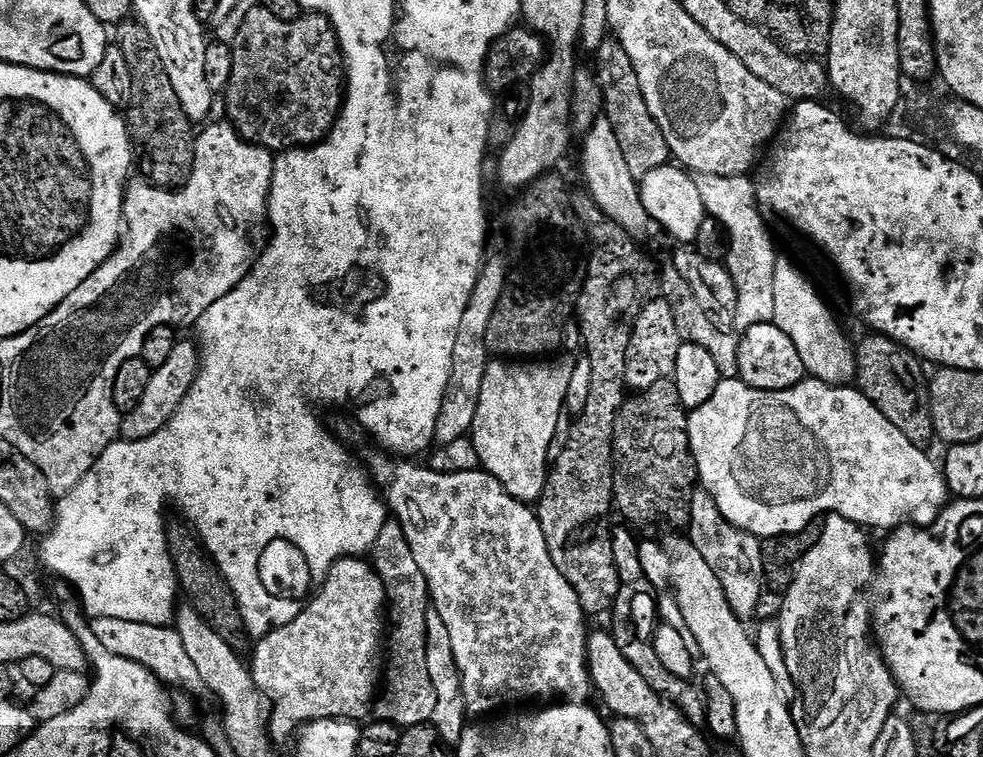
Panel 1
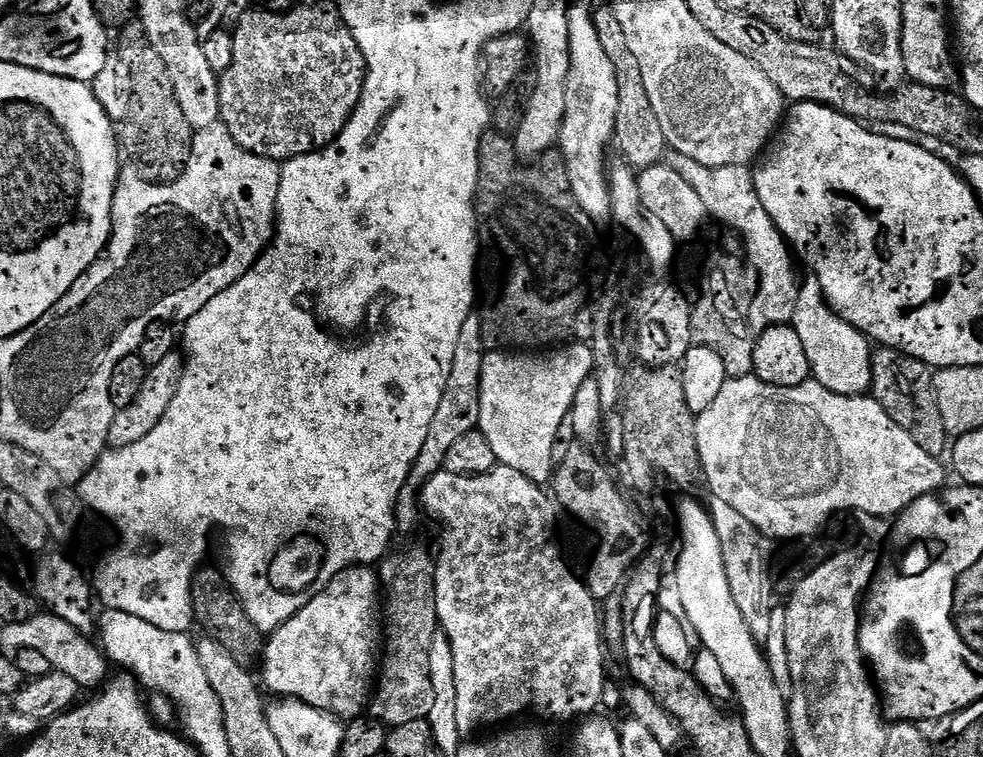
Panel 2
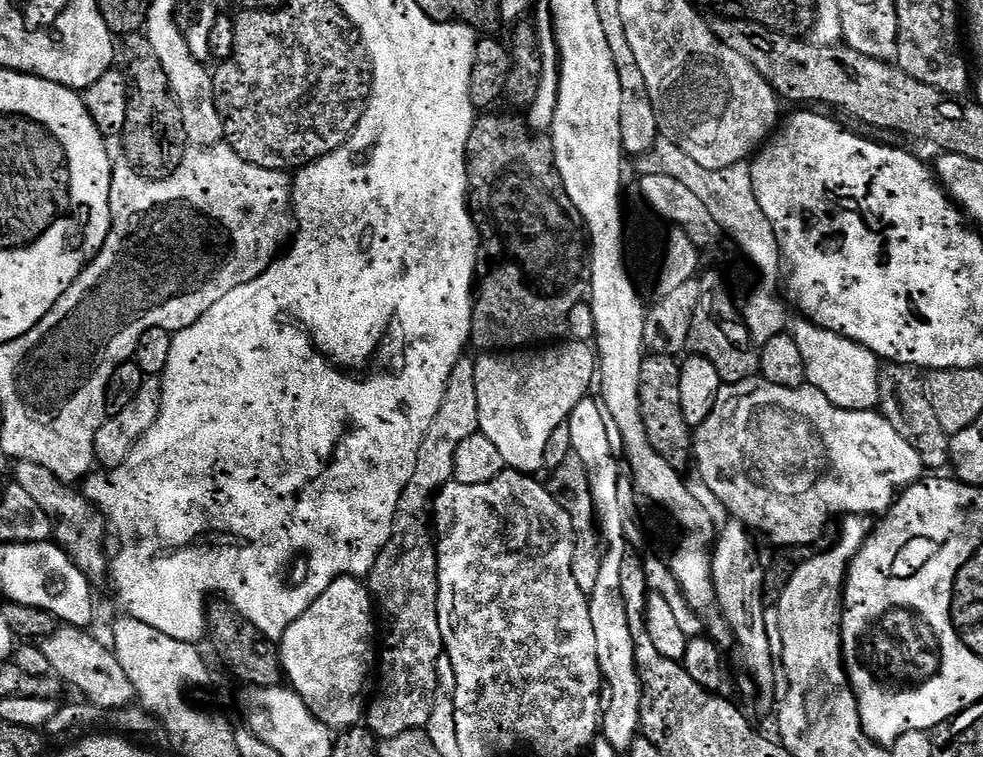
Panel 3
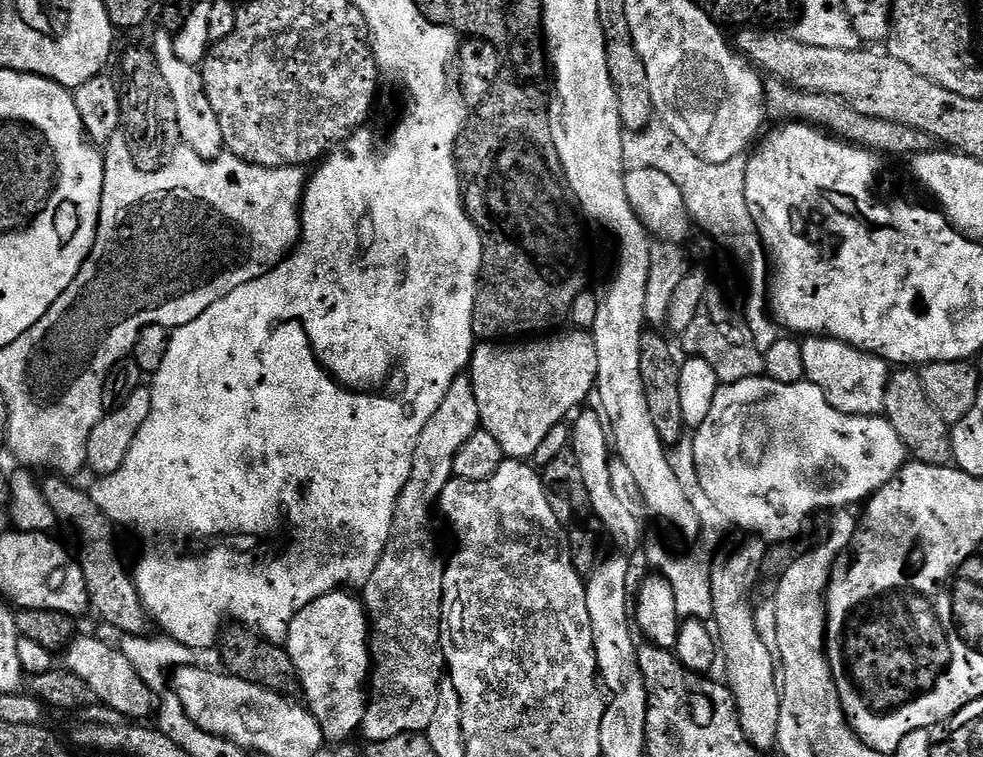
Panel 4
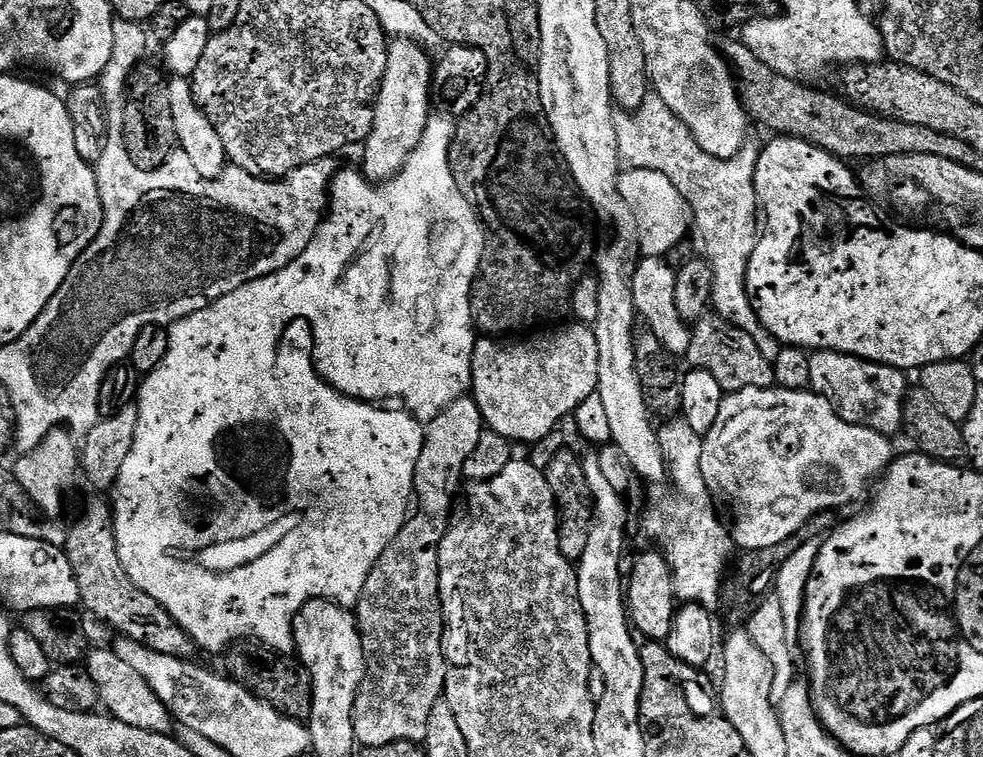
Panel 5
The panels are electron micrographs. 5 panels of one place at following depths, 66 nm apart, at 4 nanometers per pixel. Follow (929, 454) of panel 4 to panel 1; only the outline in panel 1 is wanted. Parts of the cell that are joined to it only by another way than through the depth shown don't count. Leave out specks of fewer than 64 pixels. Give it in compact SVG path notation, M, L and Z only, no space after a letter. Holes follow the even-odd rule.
M869 333L860 344L856 346L856 386L870 402L874 402L878 406L878 410L889 419L890 422L897 426L898 430L905 434L910 442L920 447L929 447L929 443L933 443L935 439L935 428L933 424L933 414L929 404L928 376L923 368L923 361L919 356L909 351L908 348L902 347L894 339L889 336L883 336L880 333Z

